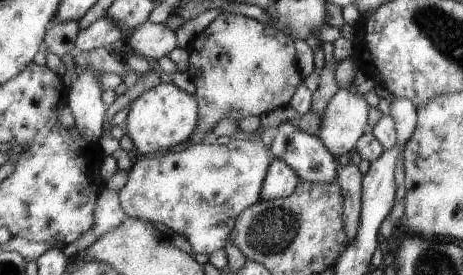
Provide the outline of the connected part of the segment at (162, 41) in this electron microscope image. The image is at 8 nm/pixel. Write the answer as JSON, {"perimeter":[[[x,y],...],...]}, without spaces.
{"perimeter":[[[149,19],[136,26],[124,41],[130,53],[157,61],[177,46],[173,30],[165,24],[152,23]]]}

